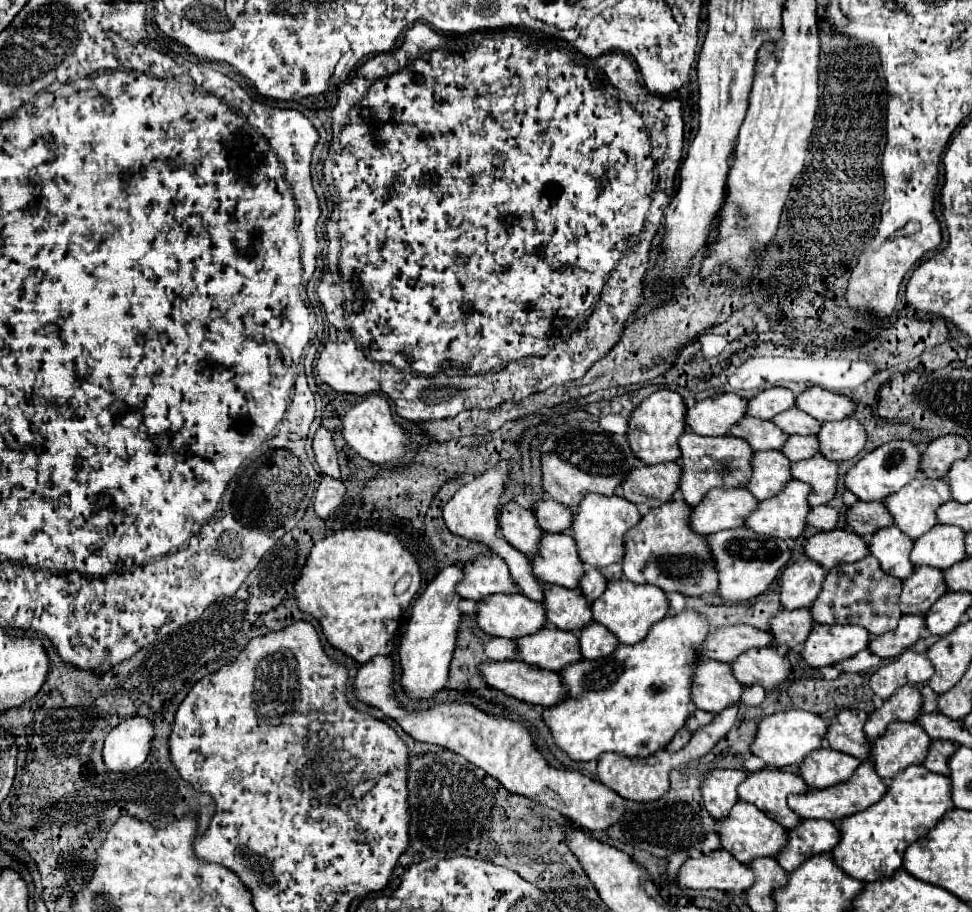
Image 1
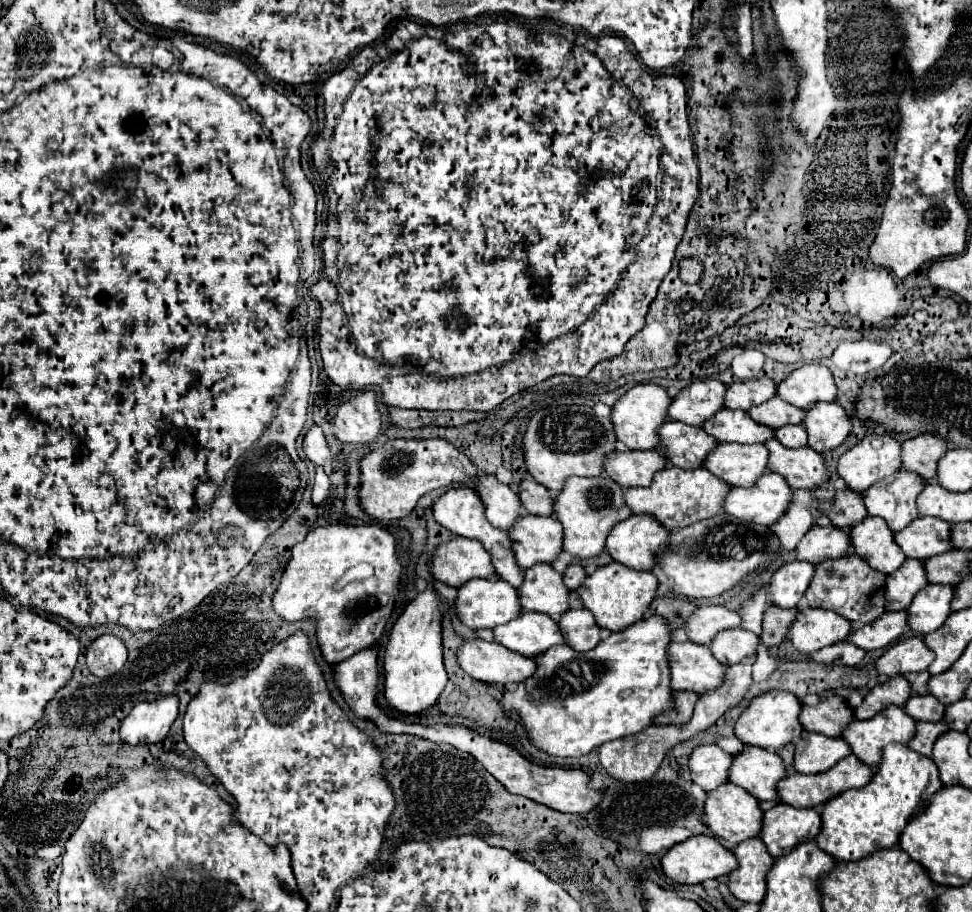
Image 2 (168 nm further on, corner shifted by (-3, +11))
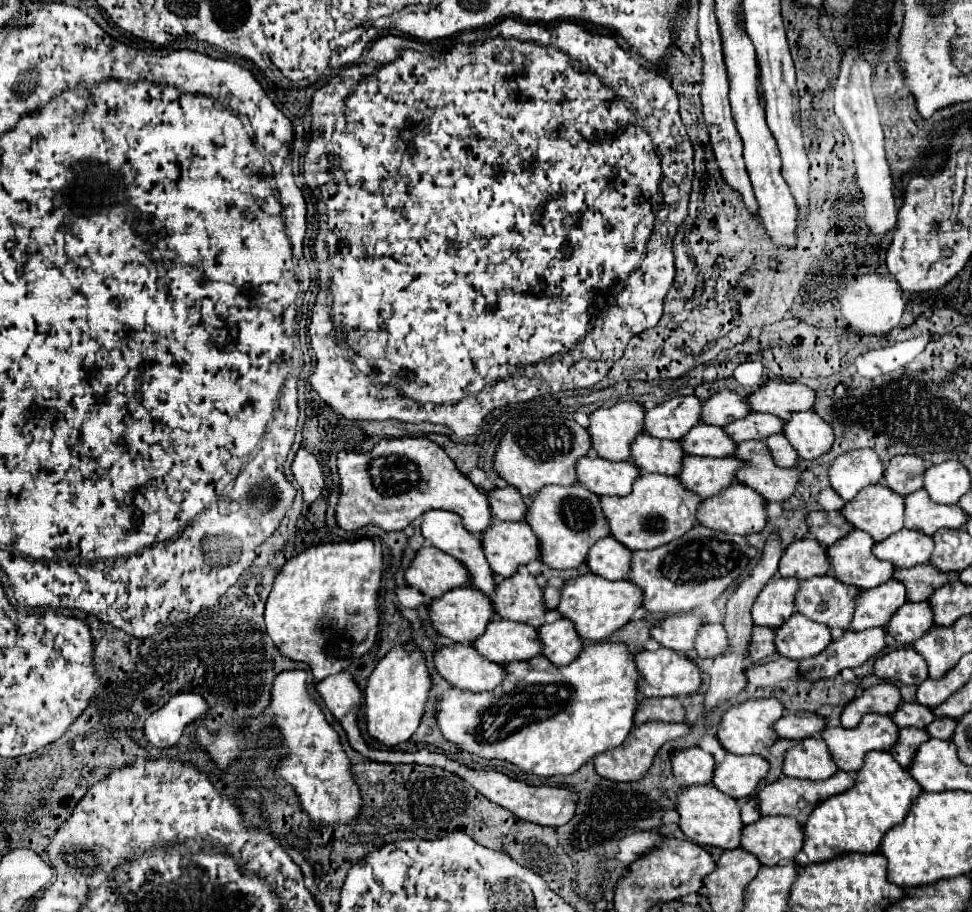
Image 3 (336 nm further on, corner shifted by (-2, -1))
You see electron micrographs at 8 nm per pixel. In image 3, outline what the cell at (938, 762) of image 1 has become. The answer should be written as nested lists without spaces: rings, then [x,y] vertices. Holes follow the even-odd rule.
[[[902,728],[900,730],[900,738],[896,742],[896,746],[892,748],[892,754],[894,758],[904,766],[908,768],[920,748],[920,744],[928,742],[930,740],[930,734],[926,730],[916,730],[916,728]]]

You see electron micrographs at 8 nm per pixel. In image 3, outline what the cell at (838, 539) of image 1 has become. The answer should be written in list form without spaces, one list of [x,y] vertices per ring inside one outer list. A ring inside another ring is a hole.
[[[802,538],[792,542],[782,558],[778,572],[784,578],[798,578],[798,580],[808,580],[812,576],[824,576],[830,570],[830,558],[826,548],[814,540],[814,538]]]

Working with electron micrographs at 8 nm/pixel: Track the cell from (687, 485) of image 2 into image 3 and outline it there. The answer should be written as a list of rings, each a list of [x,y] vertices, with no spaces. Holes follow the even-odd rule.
[[[640,474],[640,478],[634,482],[634,490],[624,498],[602,496],[610,534],[630,550],[652,550],[682,538],[690,528],[698,524],[696,510],[700,504],[702,498],[684,488],[680,478],[664,474]]]

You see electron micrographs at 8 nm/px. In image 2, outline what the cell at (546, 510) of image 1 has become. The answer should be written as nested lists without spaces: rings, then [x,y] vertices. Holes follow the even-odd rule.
[[[525,478],[519,482],[519,498],[521,498],[521,504],[523,508],[529,512],[529,514],[535,514],[535,516],[551,516],[551,508],[553,508],[553,498],[549,494],[549,490],[541,484],[537,484],[535,480],[531,478]]]

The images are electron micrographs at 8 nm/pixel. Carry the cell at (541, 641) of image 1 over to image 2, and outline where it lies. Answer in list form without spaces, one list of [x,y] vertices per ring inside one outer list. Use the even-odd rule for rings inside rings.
[[[533,612],[519,614],[505,626],[495,626],[493,636],[501,646],[521,656],[535,656],[549,650],[551,646],[565,642],[555,620],[545,618],[545,614]]]

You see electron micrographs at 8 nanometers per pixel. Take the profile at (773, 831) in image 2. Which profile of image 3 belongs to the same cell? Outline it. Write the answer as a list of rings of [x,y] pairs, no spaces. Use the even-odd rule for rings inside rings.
[[[764,816],[744,828],[742,848],[752,852],[764,866],[792,860],[804,846],[804,828],[796,818]]]

